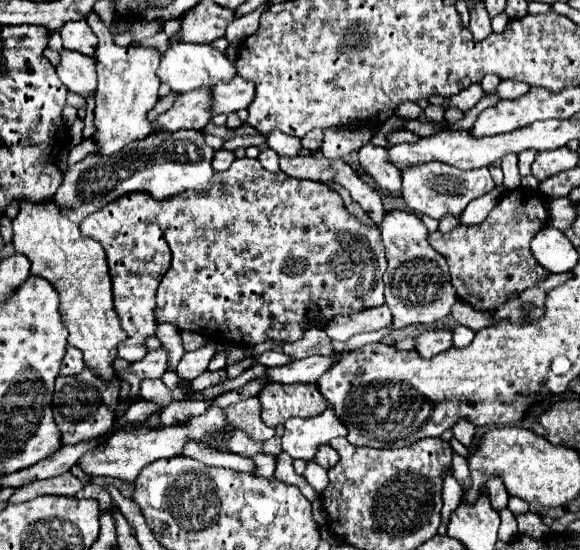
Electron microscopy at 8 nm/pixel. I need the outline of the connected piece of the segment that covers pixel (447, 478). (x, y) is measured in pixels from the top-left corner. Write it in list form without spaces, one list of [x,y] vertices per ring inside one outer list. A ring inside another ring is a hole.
[[[452,473],[444,475],[444,507],[442,507],[442,525],[438,529],[438,533],[446,533],[446,525],[448,519],[452,515],[452,511],[460,505],[460,497],[462,497],[462,487],[456,481],[456,477]]]

